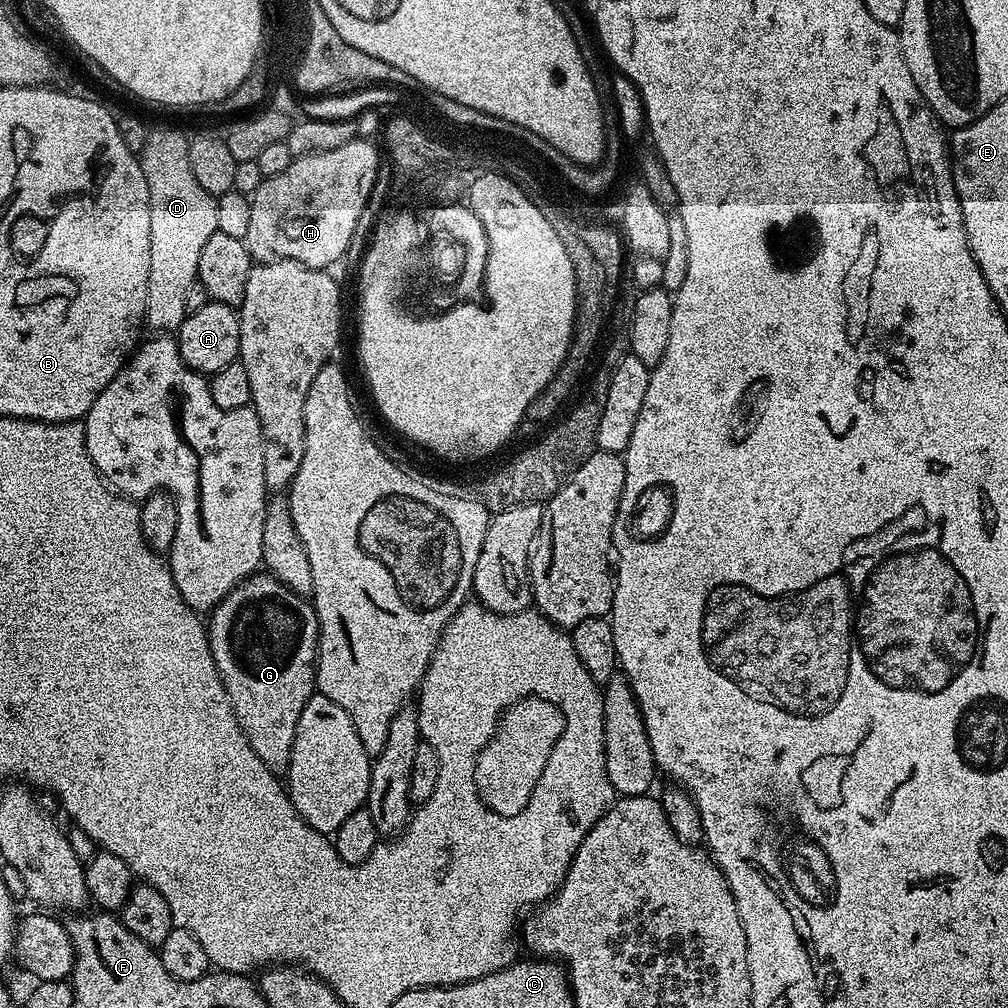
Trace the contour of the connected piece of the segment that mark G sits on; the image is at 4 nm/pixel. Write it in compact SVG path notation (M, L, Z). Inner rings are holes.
M253 574L222 602L212 609L206 620L208 641L218 674L232 703L234 714L246 742L262 758L268 769L276 775L287 773L289 758L294 746L298 718L316 688L316 649L320 643L320 627L316 610L305 597L292 592L271 574Z

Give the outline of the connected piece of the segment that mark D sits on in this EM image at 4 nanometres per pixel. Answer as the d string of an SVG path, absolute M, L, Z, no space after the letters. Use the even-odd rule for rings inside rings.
M176 128L151 129L144 148L138 154L140 165L146 174L146 186L150 190L150 282L146 290L144 318L147 327L152 327L151 331L156 334L172 334L182 326L184 317L188 315L186 290L190 287L190 282L197 280L202 246L218 226L217 197L198 186L198 178L194 178L194 170L190 170L188 142L189 137L183 136Z

